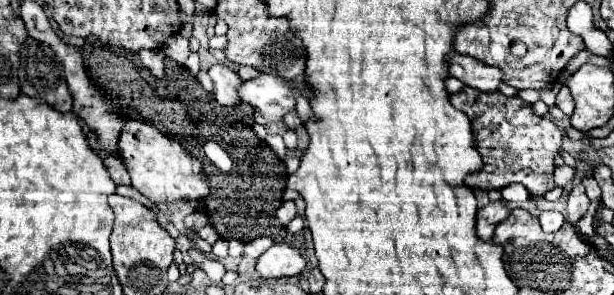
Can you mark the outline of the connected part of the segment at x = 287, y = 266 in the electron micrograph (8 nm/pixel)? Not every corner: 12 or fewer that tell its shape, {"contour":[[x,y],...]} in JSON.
{"contour":[[290,244],[270,246],[256,264],[260,278],[298,276],[306,268]]}

